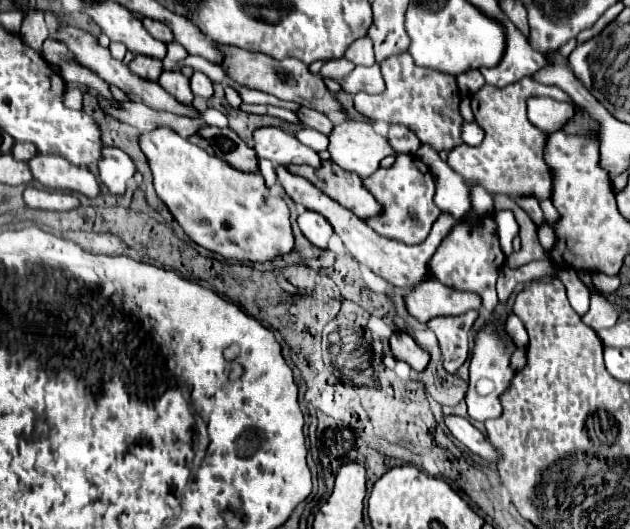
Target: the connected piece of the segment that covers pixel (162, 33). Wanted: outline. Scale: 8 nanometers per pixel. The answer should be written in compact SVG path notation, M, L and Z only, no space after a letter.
M143 19L143 23L145 23L145 29L147 29L155 39L159 39L159 41L163 41L163 43L171 43L171 41L173 41L173 31L171 31L165 23L155 21L155 19Z

